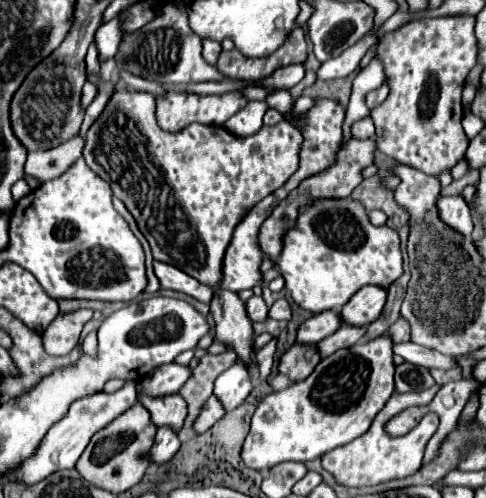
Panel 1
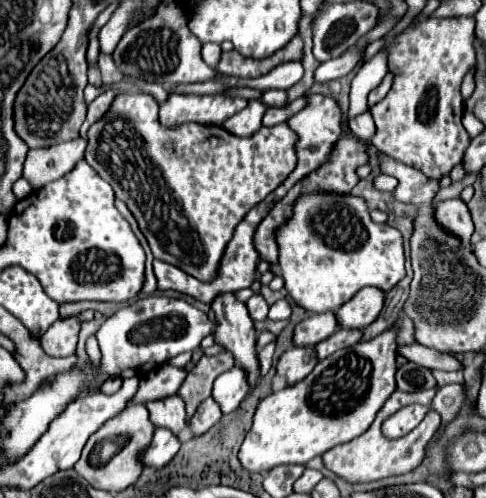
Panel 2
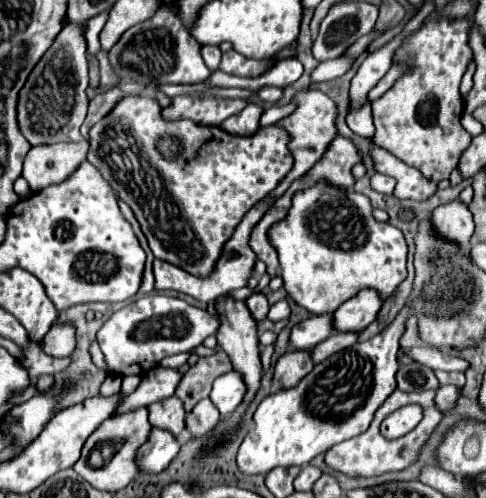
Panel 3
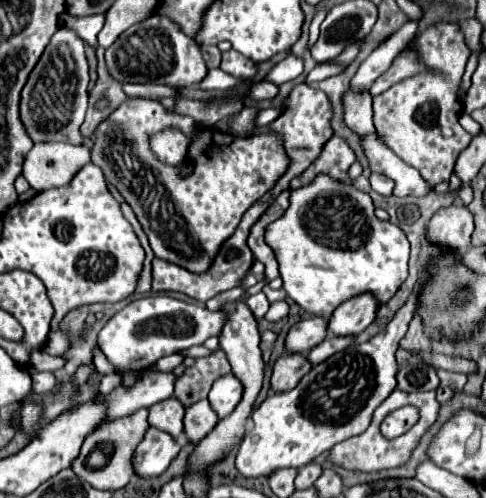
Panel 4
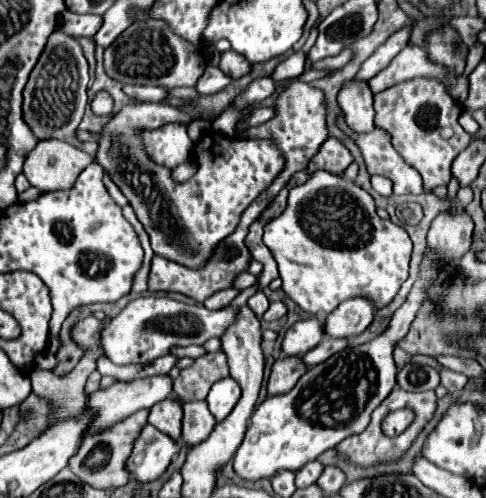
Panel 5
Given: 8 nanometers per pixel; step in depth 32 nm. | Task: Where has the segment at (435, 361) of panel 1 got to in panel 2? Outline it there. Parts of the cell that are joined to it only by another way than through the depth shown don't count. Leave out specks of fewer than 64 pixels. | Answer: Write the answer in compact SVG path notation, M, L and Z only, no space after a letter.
M412 344L412 346L398 346L398 354L408 358L410 362L416 362L420 366L426 366L430 370L464 370L464 364L452 356L438 352L434 348L426 348L422 344Z

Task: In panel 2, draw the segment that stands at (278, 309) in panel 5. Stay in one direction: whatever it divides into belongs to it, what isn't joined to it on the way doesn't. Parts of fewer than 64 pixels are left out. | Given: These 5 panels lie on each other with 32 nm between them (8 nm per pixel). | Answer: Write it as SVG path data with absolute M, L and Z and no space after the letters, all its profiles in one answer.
M284 298L278 300L276 304L270 306L268 318L270 318L270 320L288 320L288 318L290 318L290 304L288 304Z

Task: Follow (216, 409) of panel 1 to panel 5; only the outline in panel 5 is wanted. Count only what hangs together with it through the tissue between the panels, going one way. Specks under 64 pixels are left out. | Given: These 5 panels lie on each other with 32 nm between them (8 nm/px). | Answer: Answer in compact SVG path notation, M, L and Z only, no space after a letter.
M174 396L176 402L180 402L184 410L182 418L182 440L186 446L196 446L202 440L210 436L210 432L216 426L214 416L208 412L206 402L184 402L178 396Z

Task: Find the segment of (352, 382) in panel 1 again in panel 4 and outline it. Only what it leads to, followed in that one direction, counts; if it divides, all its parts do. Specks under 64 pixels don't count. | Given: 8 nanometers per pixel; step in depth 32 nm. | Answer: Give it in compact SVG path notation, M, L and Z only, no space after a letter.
M414 288L384 332L364 344L348 346L314 366L290 392L268 396L252 414L254 428L244 434L244 442L238 448L236 470L244 478L260 478L270 476L278 468L302 468L334 444L362 434L370 424L372 412L396 388L398 364L394 352L418 310L418 296Z

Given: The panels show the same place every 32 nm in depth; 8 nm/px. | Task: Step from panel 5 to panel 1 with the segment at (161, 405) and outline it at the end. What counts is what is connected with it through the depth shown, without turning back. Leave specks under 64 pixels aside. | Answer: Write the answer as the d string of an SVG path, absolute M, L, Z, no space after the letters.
M178 394L164 396L164 398L146 398L142 396L140 402L146 406L146 410L152 416L152 422L156 426L168 426L174 432L180 432L186 420L186 404L184 398Z

